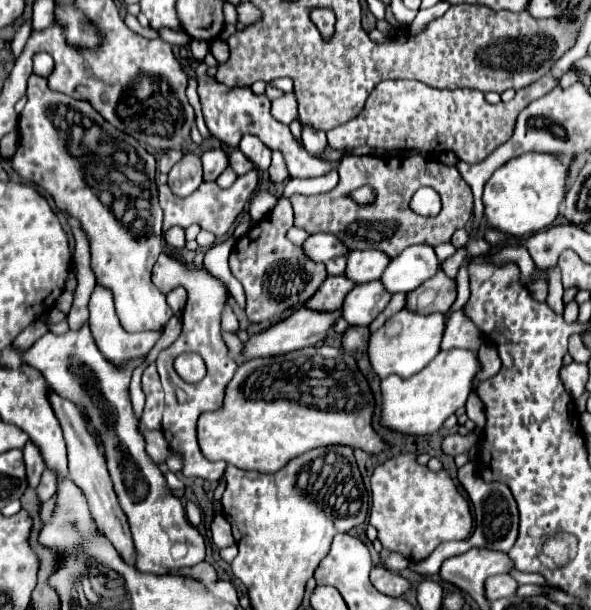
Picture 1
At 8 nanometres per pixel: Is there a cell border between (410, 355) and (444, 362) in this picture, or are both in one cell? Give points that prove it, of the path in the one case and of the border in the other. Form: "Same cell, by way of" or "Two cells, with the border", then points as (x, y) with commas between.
Two cells, with the border (381, 381), (391, 375), (396, 375), (403, 379), (411, 378), (420, 370), (423, 370), (441, 351)

